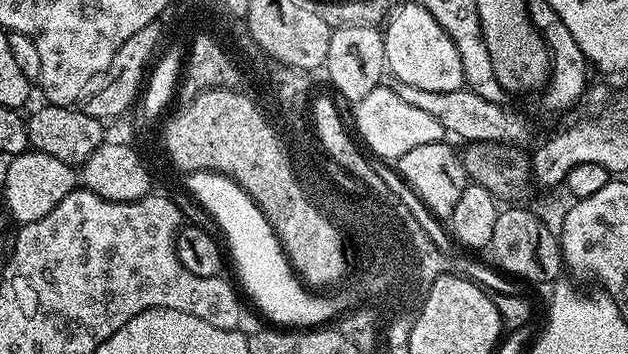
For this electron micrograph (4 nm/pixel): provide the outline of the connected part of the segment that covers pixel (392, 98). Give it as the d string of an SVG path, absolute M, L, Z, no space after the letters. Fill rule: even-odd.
M384 83L374 91L370 91L366 99L355 102L354 109L356 109L356 129L360 132L359 140L373 158L395 159L413 147L422 147L422 143L443 141L446 137L442 123L438 123L438 119L433 119L428 112L406 103L398 96L395 88L388 86L387 89L387 84Z

